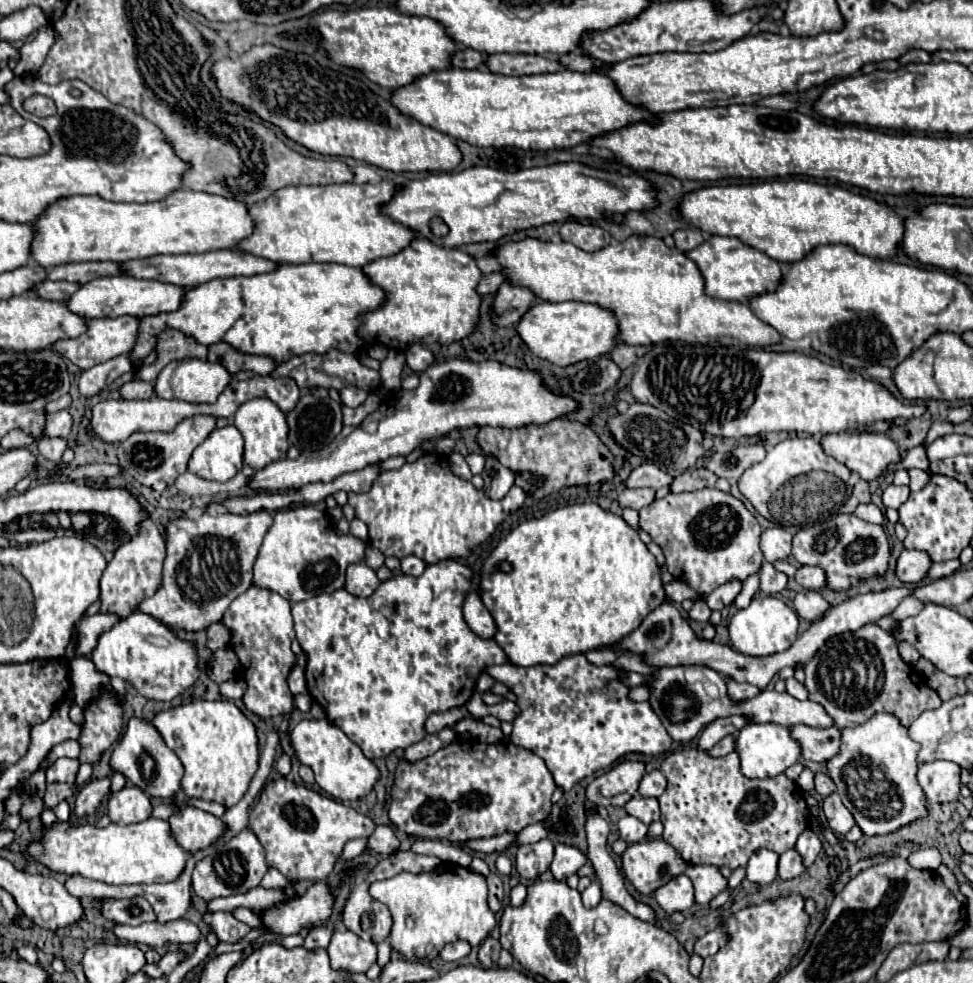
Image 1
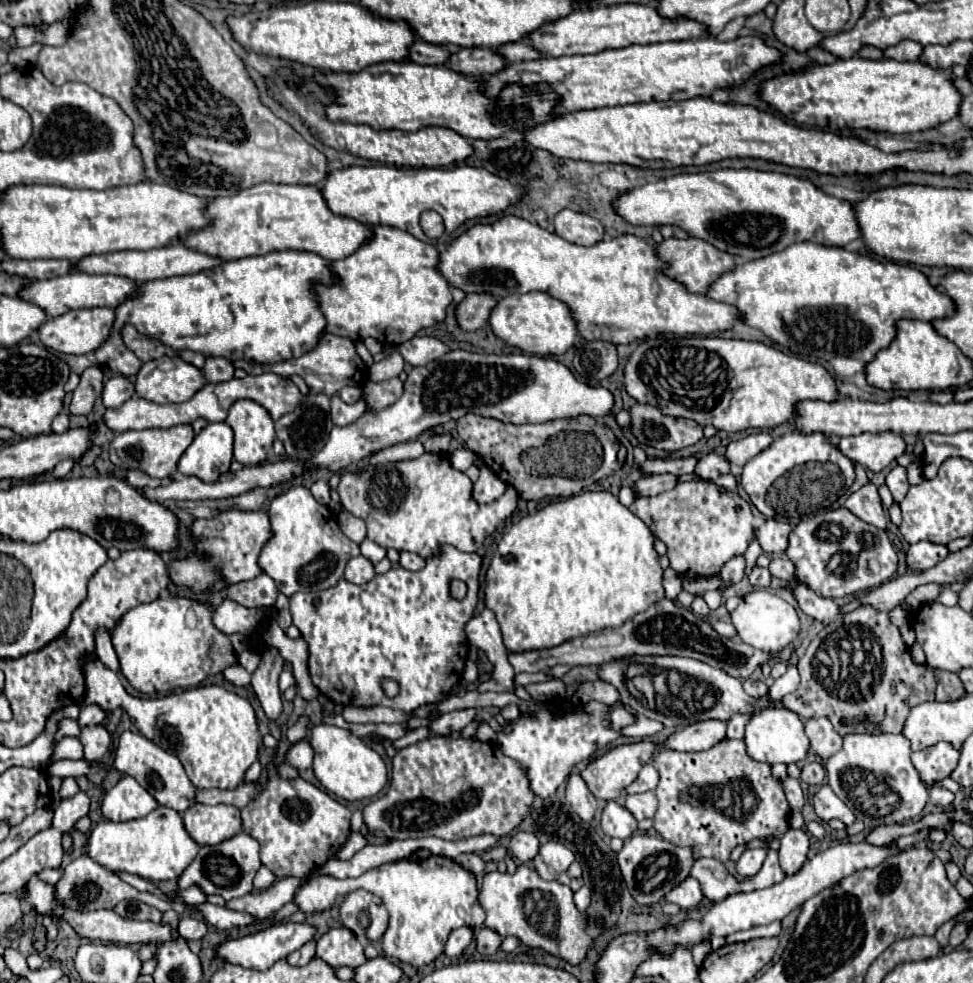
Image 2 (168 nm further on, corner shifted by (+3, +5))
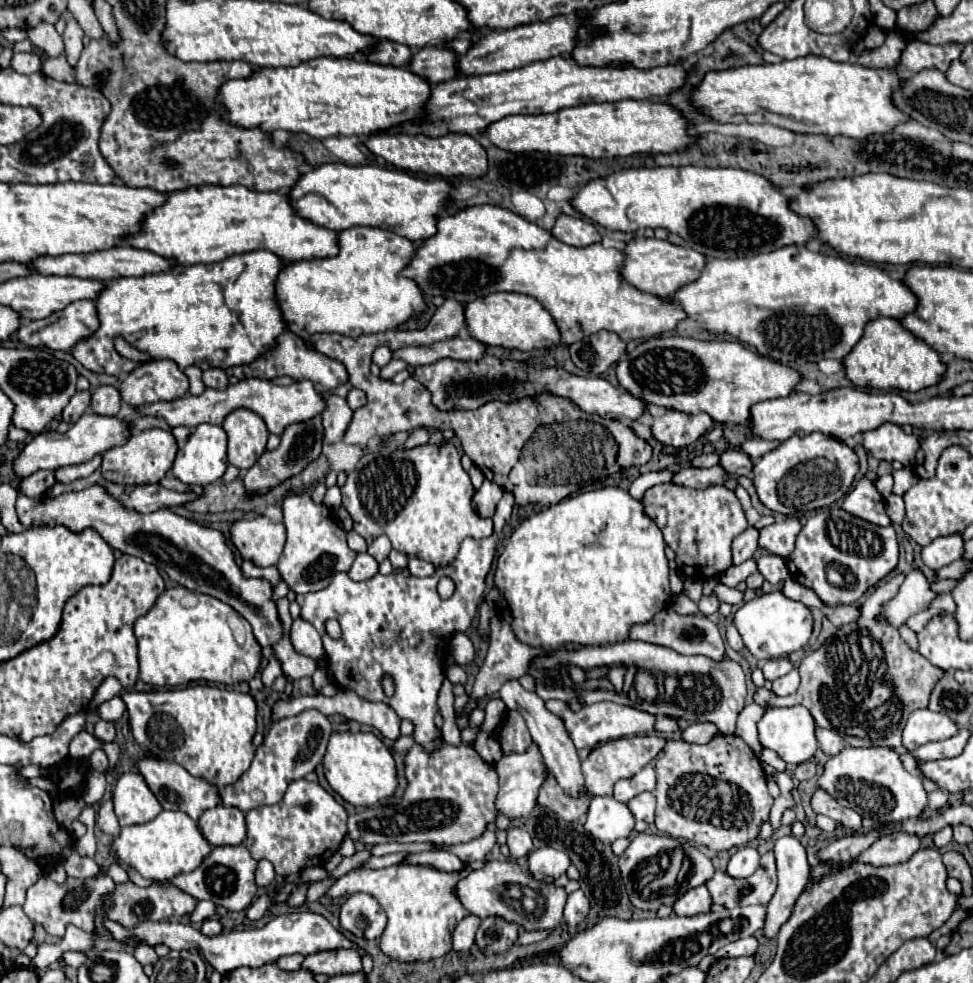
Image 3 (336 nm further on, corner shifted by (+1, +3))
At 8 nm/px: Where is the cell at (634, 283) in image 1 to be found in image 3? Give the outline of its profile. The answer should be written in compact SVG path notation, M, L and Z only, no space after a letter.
M481 205L481 207L469 207L465 211L459 211L457 215L451 215L451 217L441 217L437 223L437 235L427 239L423 247L417 249L415 259L411 261L411 267L407 267L407 271L403 273L411 275L411 279L415 279L419 287L423 287L423 293L427 295L427 299L443 295L445 299L457 299L461 303L467 303L497 291L513 291L513 293L531 295L539 299L539 303L543 303L547 311L551 311L551 317L555 319L561 331L563 345L573 345L579 339L599 331L611 331L627 343L631 339L663 335L665 331L673 331L677 329L679 323L689 319L683 307L675 303L673 299L651 295L629 285L623 279L623 263L625 263L623 249L615 249L615 247L607 249L601 243L581 247L581 249L571 247L555 239L549 231L541 229L539 225L523 219L521 215L509 209Z

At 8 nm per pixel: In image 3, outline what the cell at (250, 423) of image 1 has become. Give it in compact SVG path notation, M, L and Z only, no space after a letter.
M235 409L225 417L223 429L229 437L229 463L247 471L259 459L259 455L265 453L269 439L267 425L253 411Z

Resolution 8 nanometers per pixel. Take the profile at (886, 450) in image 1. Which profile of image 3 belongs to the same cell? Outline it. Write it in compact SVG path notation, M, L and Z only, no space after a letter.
M885 423L875 431L863 433L861 445L877 461L901 461L905 467L913 465L915 451L919 449L919 439L907 435L901 427Z

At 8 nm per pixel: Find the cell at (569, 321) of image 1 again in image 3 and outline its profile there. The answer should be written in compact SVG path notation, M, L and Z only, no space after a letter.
M491 293L483 299L475 299L465 305L465 319L471 337L491 347L507 347L519 351L551 349L561 343L561 333L551 313L529 295L521 293Z

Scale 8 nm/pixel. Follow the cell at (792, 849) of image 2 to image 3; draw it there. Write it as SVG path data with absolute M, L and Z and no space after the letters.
M793 835L775 841L775 859L779 885L767 907L767 923L763 927L767 937L775 937L779 927L789 919L795 899L803 893L809 881L807 853L801 841Z

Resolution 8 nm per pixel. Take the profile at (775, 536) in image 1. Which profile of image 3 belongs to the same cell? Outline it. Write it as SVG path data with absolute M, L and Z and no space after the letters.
M777 519L773 525L761 529L759 547L767 549L773 555L787 557L795 549L795 539L799 531L801 525L797 519Z

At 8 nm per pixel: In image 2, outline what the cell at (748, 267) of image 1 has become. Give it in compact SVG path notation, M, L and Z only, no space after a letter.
M689 237L689 239L665 239L663 243L657 245L657 257L661 257L661 261L667 263L667 269L663 269L663 273L667 277L671 277L673 281L685 285L685 289L689 293L705 293L707 285L717 279L719 275L731 271L735 267L733 257L725 251L717 251L713 245L709 245L707 241Z

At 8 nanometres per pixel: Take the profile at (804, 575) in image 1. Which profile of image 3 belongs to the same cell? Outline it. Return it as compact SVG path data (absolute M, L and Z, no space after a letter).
M765 555L757 561L757 565L759 565L759 571L763 573L763 577L773 585L781 583L789 577L789 569L787 569L785 559L781 559L777 555Z

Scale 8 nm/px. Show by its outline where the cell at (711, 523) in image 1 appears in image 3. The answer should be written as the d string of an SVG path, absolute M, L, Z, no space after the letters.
M663 483L651 487L643 495L641 505L645 515L651 517L663 531L665 543L675 551L679 571L685 577L693 577L699 581L719 577L721 573L725 573L727 567L731 567L731 543L749 527L739 499L723 485L689 489L675 487L673 483Z

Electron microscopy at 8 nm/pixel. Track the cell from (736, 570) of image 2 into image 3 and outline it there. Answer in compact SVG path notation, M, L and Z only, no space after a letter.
M749 527L747 531L743 531L743 535L735 537L733 565L741 565L743 561L753 559L753 553L757 551L757 539L759 539L759 531L755 527Z

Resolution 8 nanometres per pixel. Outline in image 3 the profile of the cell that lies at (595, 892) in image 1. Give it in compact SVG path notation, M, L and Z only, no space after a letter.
M579 889L579 891L575 891L575 893L571 893L571 895L567 897L565 917L563 917L563 919L565 919L567 925L579 925L579 923L585 919L587 911L589 911L589 901L587 901L587 897L583 895L583 891Z

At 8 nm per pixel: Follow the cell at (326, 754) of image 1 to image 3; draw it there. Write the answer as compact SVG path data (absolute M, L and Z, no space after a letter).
M335 731L329 737L327 753L323 757L325 777L335 793L355 807L369 807L387 799L397 789L397 771L391 751L373 733Z

